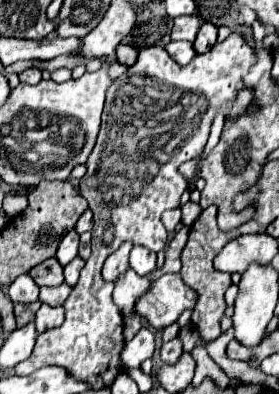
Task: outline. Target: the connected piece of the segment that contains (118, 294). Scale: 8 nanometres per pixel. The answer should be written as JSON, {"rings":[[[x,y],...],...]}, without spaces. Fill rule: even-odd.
{"rings":[[[127,270],[121,278],[117,278],[117,286],[113,292],[113,300],[115,304],[121,308],[123,314],[129,314],[135,306],[135,300],[141,296],[141,292],[147,292],[147,286],[151,282],[147,278],[135,276],[135,272]]]}

